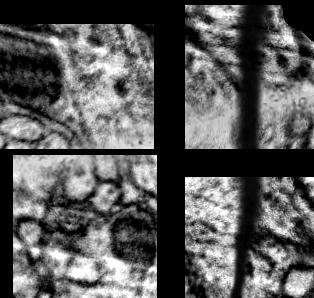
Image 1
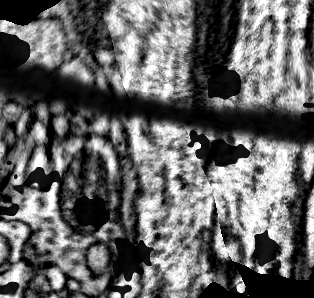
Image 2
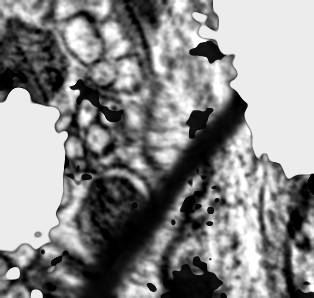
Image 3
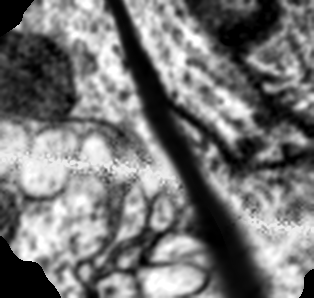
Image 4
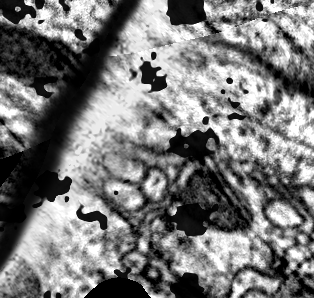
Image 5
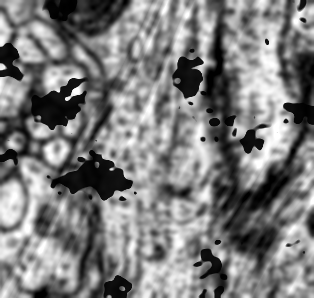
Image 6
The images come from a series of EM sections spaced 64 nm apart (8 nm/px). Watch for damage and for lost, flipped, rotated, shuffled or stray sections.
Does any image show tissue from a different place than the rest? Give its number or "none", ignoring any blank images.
none

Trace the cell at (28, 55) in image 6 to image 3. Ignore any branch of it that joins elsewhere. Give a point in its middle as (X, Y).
(103, 72)

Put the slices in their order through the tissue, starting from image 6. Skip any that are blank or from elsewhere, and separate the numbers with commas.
6, 4, 1, 5, 2, 3

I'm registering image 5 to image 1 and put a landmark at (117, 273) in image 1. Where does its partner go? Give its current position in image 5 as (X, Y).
(228, 241)

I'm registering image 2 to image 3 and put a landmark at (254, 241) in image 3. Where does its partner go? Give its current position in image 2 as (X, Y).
(274, 202)

